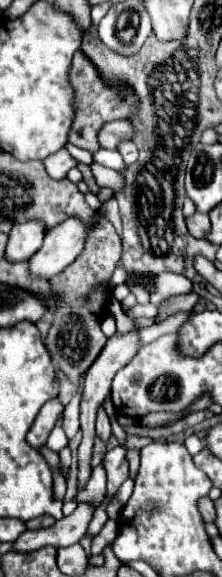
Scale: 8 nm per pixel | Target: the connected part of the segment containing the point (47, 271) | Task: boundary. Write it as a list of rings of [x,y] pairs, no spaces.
[[[67,219],[45,235],[43,247],[31,257],[29,273],[39,279],[51,279],[71,265],[83,249],[87,227],[79,219]]]

